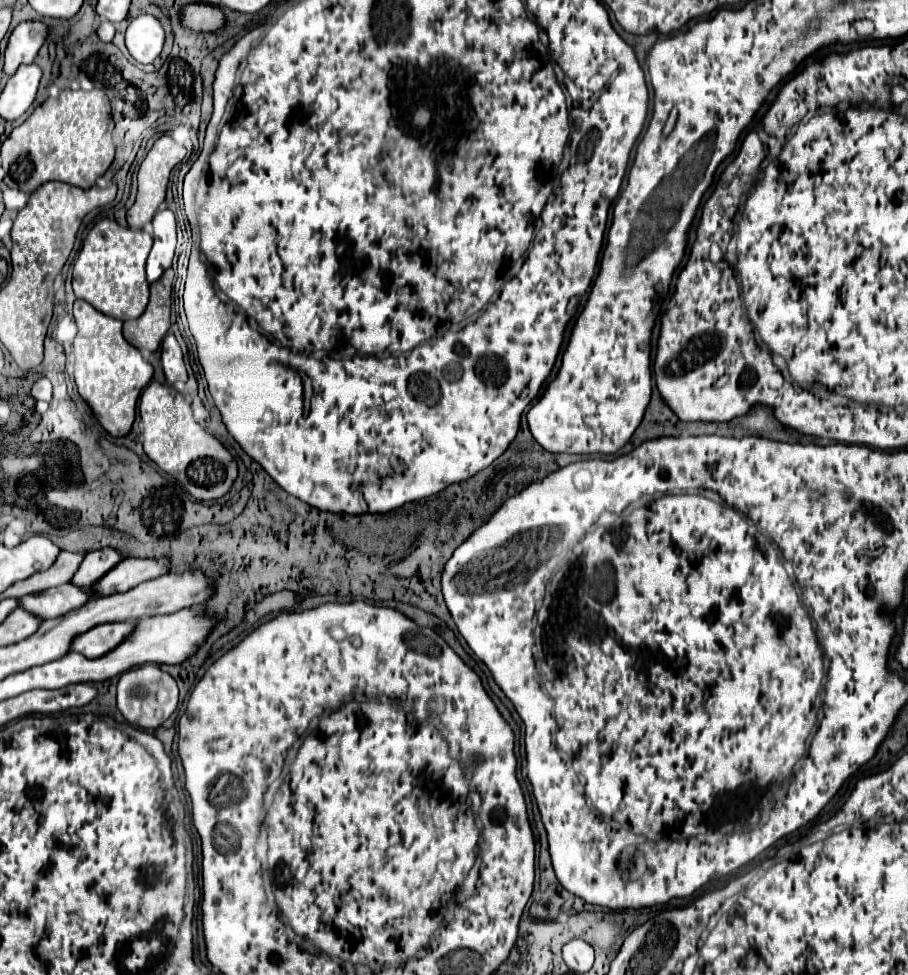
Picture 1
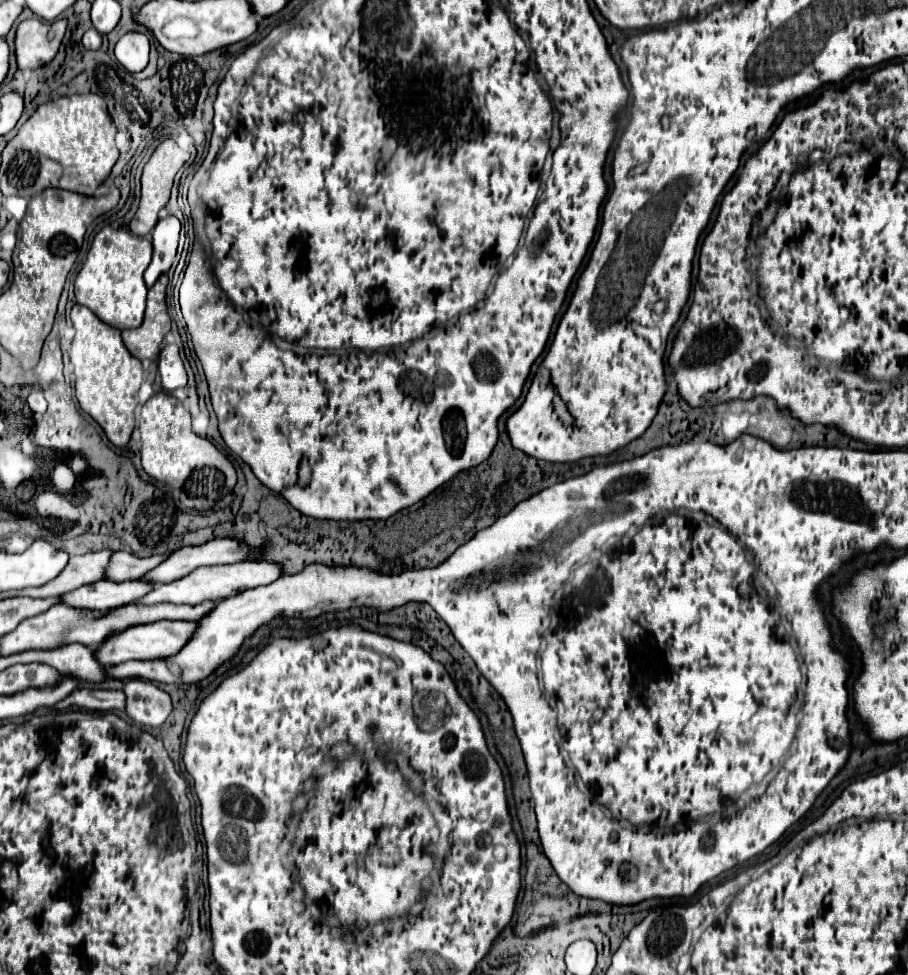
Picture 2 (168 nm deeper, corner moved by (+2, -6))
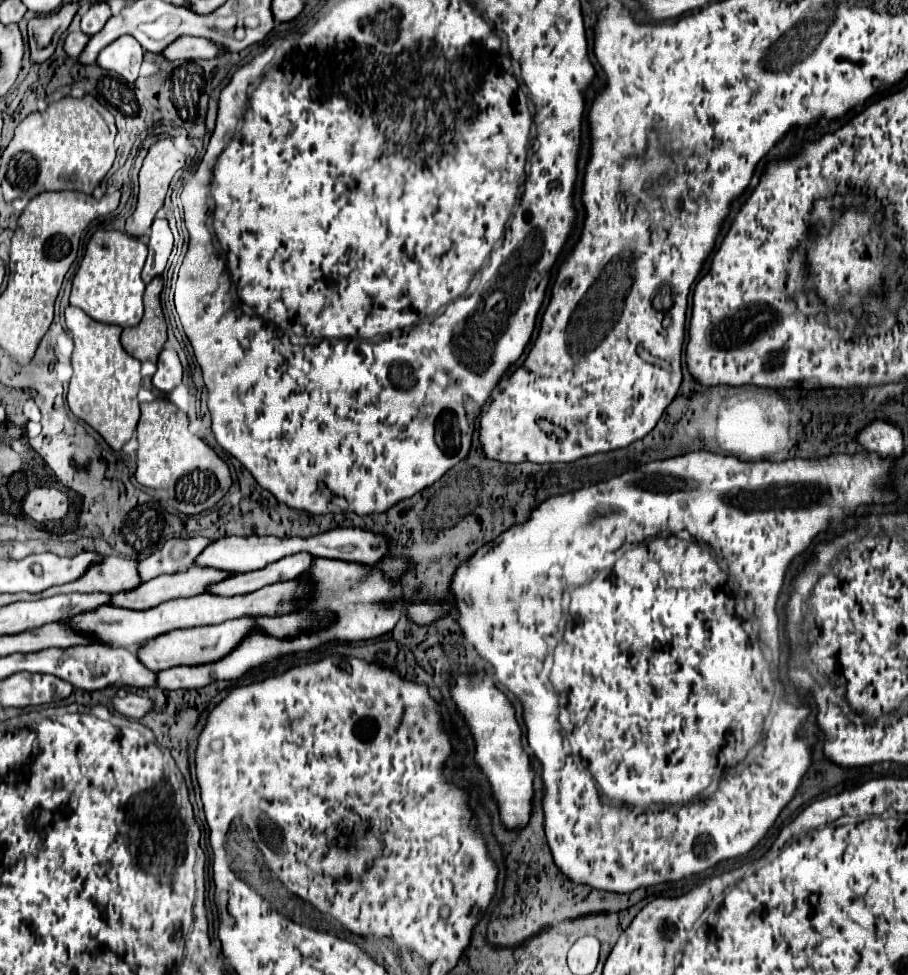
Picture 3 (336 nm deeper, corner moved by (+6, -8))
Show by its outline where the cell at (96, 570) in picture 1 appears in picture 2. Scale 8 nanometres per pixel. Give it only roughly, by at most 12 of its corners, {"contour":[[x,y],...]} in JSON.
{"contour":[[116,552],[108,564],[108,580],[140,580],[170,552],[140,558]]}

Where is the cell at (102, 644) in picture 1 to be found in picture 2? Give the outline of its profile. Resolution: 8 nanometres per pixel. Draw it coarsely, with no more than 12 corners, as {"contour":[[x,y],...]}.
{"contour":[[198,622],[132,626],[98,648],[104,664],[170,658]]}

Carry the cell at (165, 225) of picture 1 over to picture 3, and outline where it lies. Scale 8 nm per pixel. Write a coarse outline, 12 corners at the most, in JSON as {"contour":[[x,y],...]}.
{"contour":[[154,220],[142,280],[166,268],[172,252],[168,220]]}

